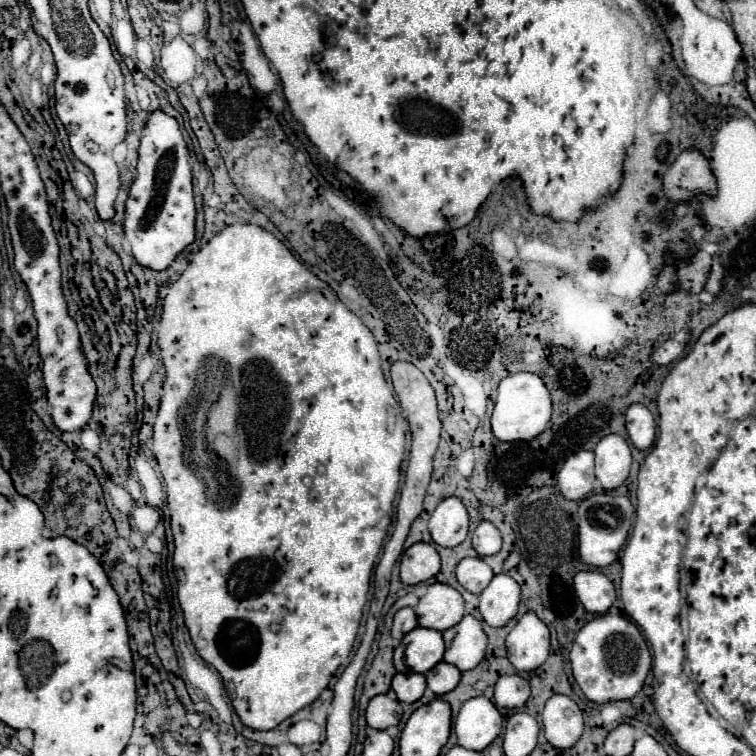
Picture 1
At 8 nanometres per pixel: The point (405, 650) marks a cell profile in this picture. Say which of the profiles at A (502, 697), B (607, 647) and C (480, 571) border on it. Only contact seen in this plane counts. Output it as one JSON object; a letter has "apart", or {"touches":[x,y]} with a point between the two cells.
{"A":"apart","B":"apart","C":"apart"}

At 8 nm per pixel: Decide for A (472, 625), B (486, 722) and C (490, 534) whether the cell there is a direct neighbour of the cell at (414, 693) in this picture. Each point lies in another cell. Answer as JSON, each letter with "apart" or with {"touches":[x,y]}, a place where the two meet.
{"A":"apart","B":"apart","C":"apart"}

